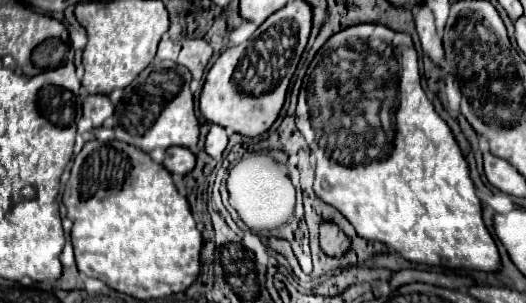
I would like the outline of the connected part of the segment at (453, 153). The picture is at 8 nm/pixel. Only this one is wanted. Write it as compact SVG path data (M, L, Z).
M357 24L357 26L347 26L345 30L339 30L333 34L325 46L315 54L311 60L301 90L299 90L299 100L297 100L297 110L295 110L295 124L299 132L305 136L311 156L315 158L315 186L313 192L317 198L321 198L325 204L331 204L337 208L357 230L361 238L367 240L379 240L387 244L393 252L399 252L403 258L409 262L417 264L427 264L427 266L441 266L441 268L451 268L451 270L483 270L483 272L495 272L499 268L499 252L495 246L495 240L487 232L483 218L481 218L481 200L475 194L475 186L469 178L469 168L467 162L457 146L457 140L451 132L451 128L445 124L445 120L435 112L431 100L421 88L421 76L419 76L419 60L417 60L417 50L413 46L413 40L409 34L389 30L387 26L377 26L377 24Z

